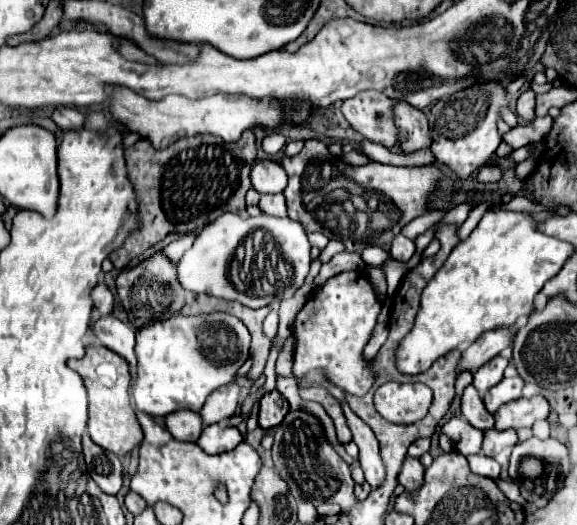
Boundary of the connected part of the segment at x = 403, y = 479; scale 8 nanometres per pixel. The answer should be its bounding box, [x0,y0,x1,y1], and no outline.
[397,457,425,491]

